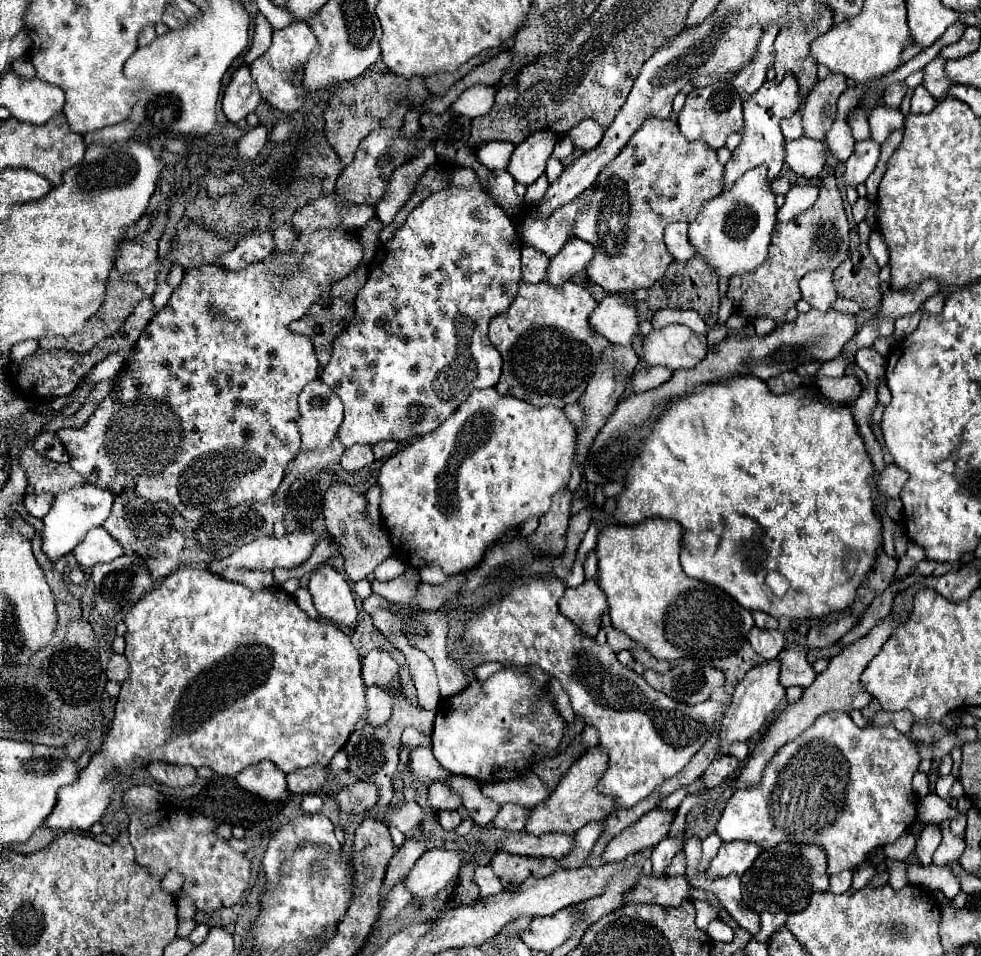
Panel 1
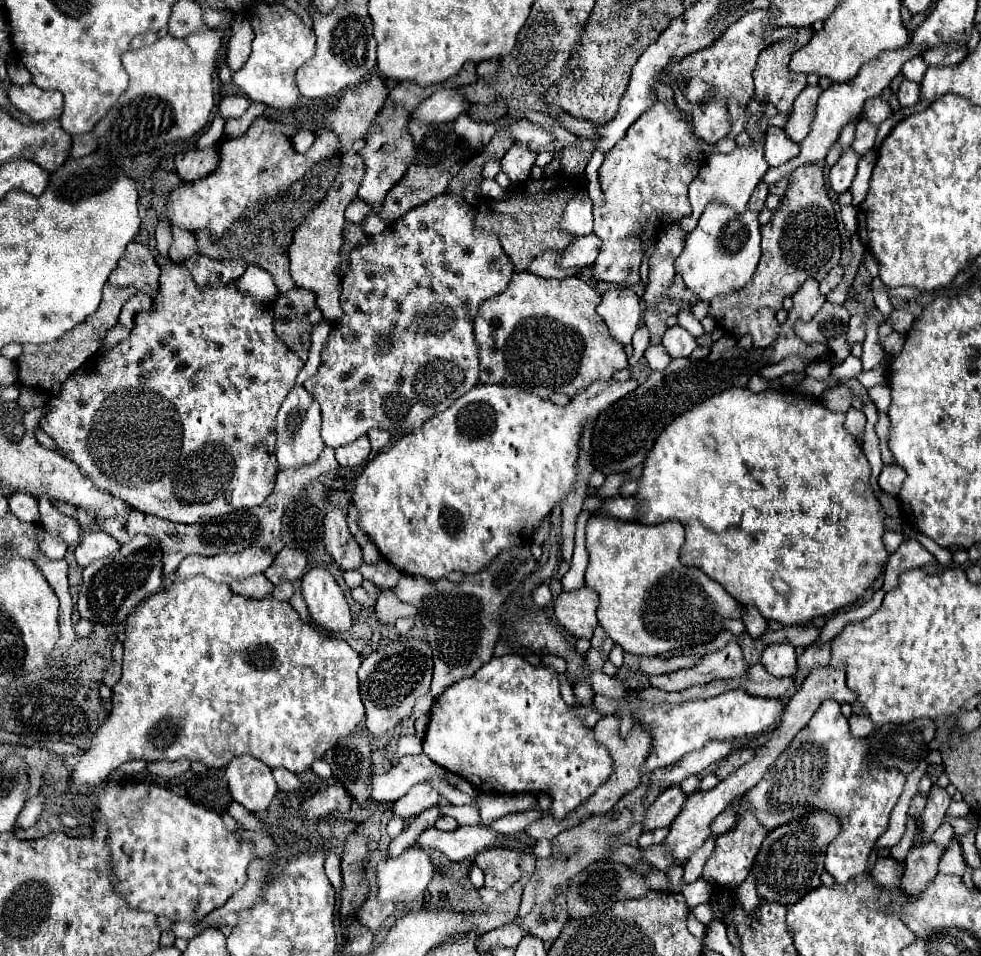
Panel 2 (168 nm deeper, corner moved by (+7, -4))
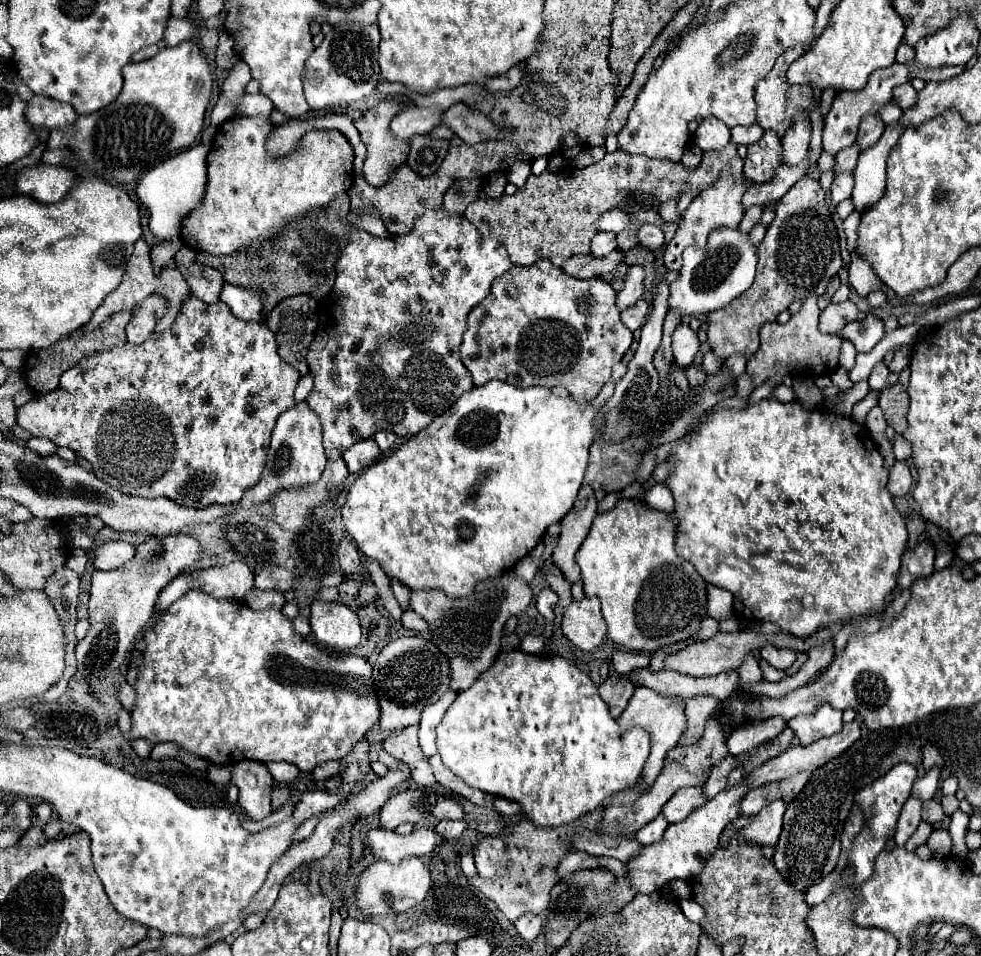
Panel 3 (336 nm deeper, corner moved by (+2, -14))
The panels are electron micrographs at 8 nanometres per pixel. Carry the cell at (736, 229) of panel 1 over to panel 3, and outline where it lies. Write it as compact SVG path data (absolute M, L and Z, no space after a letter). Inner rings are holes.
M719 227L709 233L703 249L689 247L683 251L683 267L679 277L669 285L669 309L677 309L681 315L707 315L721 307L727 307L737 295L745 293L755 279L757 267L757 245L751 243L749 233L737 229Z

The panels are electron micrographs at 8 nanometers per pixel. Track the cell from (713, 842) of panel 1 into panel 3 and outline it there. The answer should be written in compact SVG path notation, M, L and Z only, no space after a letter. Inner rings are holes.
M757 787L757 789L749 791L749 793L745 795L745 799L741 801L739 815L741 815L741 817L757 815L757 813L767 805L767 803L765 803L765 799L763 799L763 795L765 795L765 789L763 789L763 787Z

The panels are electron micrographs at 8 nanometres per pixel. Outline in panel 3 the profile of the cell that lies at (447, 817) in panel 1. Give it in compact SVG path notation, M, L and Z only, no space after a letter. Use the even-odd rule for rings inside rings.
M439 821L435 831L449 841L457 841L461 837L461 833L465 831L465 827L467 827L465 821Z

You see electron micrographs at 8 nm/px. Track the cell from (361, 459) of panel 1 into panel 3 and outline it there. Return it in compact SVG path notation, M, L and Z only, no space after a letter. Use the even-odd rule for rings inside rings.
M363 439L357 441L355 445L351 445L345 453L343 459L349 467L349 473L359 473L363 469L367 469L369 465L375 463L375 459L379 457L379 447L373 439Z

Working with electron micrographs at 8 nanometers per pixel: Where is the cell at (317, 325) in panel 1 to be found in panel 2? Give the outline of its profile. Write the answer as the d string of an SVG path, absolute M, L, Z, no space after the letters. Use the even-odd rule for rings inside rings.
M302 287L280 293L272 305L274 309L274 333L292 349L302 361L308 357L310 333L324 317L316 307L314 293Z

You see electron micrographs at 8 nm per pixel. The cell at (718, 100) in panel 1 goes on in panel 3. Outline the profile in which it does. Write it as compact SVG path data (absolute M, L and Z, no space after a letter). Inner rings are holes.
M715 115L705 117L695 131L695 145L703 151L723 149L731 139L731 129L721 123Z

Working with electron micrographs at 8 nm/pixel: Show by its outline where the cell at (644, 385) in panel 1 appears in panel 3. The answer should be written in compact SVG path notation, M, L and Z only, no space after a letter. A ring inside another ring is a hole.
M489 381L483 387L473 387L471 391L463 393L459 401L439 415L429 427L425 427L419 435L405 441L397 451L383 457L381 461L367 467L355 483L349 487L349 497L341 509L345 529L351 533L359 551L363 551L369 559L377 561L387 577L401 581L409 589L441 589L449 597L471 595L477 581L499 577L501 573L509 571L517 561L527 557L543 539L549 525L559 523L575 505L579 489L583 485L583 475L589 459L589 447L599 435L599 425L603 425L605 415L601 415L603 405L593 405L591 401L577 401L573 397L557 397L549 395L545 387L529 387L517 389L503 381Z

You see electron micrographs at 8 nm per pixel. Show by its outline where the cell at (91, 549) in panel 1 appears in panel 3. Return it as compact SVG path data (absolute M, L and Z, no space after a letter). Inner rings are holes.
M107 541L107 543L97 545L91 551L91 555L93 555L95 569L109 571L109 569L117 569L125 565L127 561L131 561L135 555L135 547L125 541Z

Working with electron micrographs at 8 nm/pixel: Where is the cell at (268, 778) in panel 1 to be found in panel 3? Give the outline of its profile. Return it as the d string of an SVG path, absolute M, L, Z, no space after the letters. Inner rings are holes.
M241 761L233 765L231 785L239 789L239 805L253 821L261 821L271 813L273 777L263 763Z

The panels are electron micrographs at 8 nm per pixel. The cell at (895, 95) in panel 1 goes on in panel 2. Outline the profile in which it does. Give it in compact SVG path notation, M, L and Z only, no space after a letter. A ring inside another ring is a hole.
M872 97L864 107L862 107L862 119L866 119L866 121L870 121L872 125L880 125L884 119L888 119L892 115L892 109L890 109L890 105L884 101L884 99L880 99L880 97Z

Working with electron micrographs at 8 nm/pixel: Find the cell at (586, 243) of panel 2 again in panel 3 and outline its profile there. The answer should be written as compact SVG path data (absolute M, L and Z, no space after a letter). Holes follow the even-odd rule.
M597 233L591 241L591 255L593 257L605 257L613 249L617 249L617 241L613 233Z

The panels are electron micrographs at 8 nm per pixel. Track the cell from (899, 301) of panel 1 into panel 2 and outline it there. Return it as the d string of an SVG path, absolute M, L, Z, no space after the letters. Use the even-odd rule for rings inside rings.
M852 315L850 317L850 327L848 327L848 347L852 347L854 343L862 343L864 341L864 335L866 335L866 329L864 329L864 317L862 315Z

